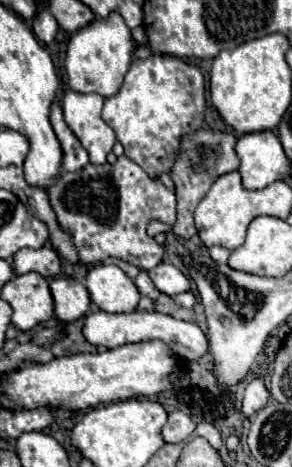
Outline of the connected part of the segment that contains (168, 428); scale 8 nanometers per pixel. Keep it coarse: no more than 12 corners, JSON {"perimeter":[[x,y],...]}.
{"perimeter":[[182,410],[168,414],[162,430],[166,442],[186,440],[196,424]]}

